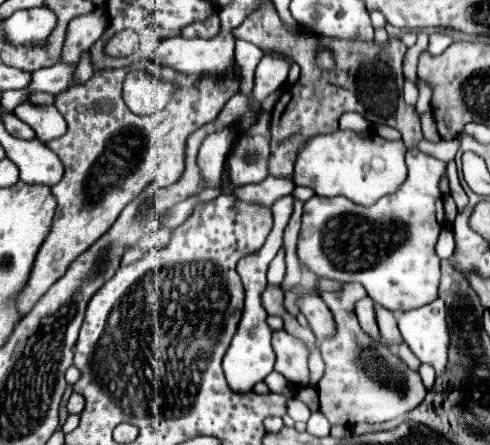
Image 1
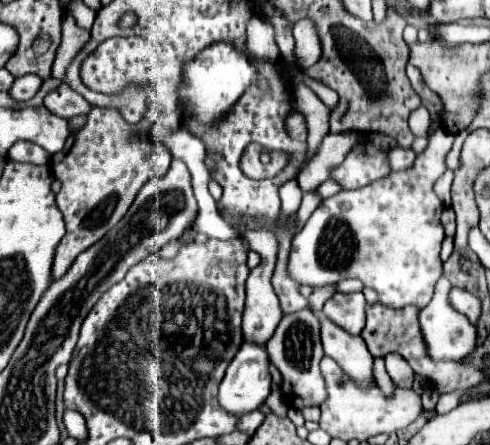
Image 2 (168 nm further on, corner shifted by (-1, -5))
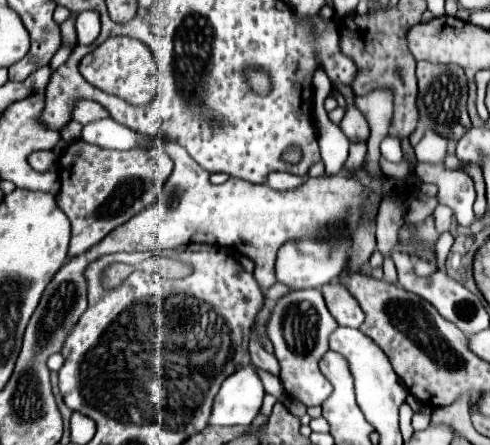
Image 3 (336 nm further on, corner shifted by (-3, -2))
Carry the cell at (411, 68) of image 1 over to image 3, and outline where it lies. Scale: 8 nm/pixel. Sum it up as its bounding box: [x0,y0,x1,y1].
[416,61,470,139]

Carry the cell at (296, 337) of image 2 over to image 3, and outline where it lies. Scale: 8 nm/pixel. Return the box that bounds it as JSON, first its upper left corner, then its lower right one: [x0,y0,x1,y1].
[266,289,338,405]

